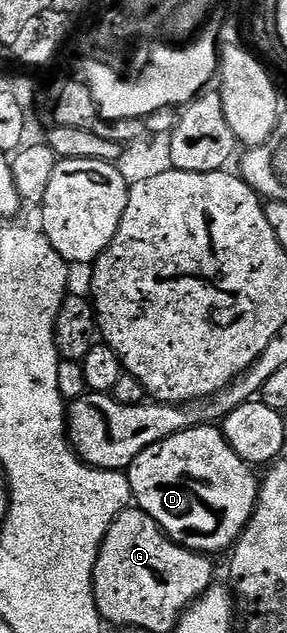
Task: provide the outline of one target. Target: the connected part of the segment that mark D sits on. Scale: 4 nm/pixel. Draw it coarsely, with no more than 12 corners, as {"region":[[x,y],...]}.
{"region":[[215,425],[149,445],[125,474],[177,545],[230,552],[260,480]]}

